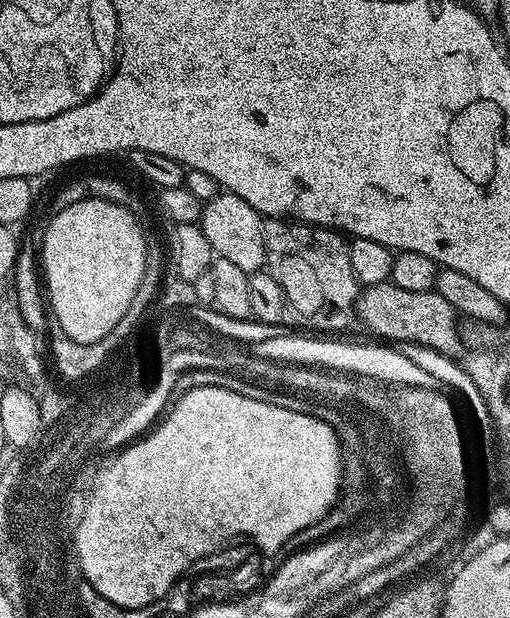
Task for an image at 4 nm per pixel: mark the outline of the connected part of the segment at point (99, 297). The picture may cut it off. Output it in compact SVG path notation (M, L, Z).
M81 200L68 206L65 210L59 210L58 213L48 217L49 225L45 228L45 241L39 247L39 264L43 269L43 284L47 289L47 304L51 309L51 316L59 326L62 327L63 334L69 339L73 339L75 343L93 343L99 342L105 335L111 334L111 330L115 330L115 322L119 322L119 318L123 318L127 306L131 306L131 298L135 298L135 290L139 290L139 282L143 278L147 267L145 261L145 236L141 233L141 224L133 217L132 207L116 204L115 202L107 202L106 200Z

